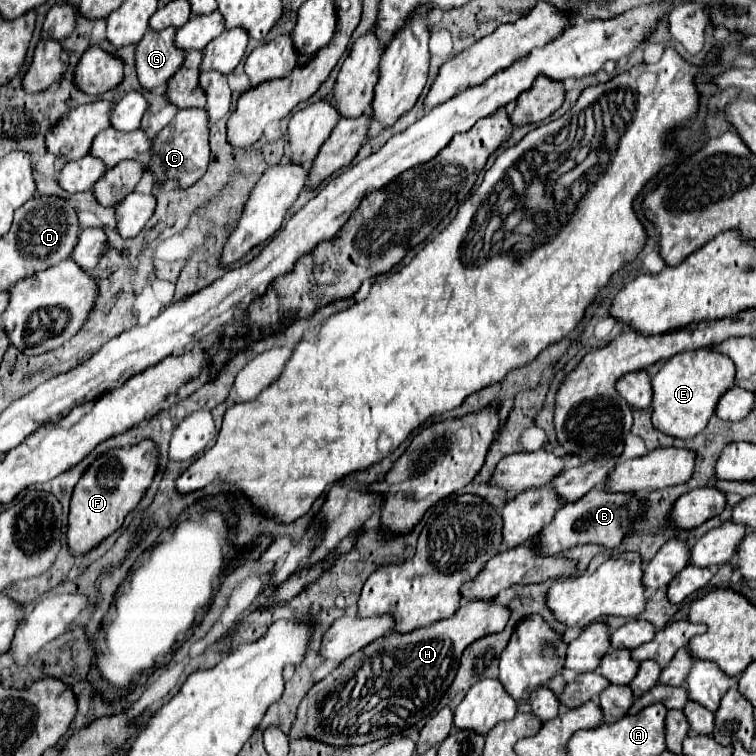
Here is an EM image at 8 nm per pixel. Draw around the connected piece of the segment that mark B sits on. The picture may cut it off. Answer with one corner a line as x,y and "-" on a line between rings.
593,489
589,491
583,499
575,503
565,503
553,517
553,521
543,527
543,531
533,539
533,545
537,549
537,555
559,555
565,549
571,549
575,545
583,543
597,543
605,545
609,549
617,549
619,543
625,537
627,523
631,523
631,517
641,515
643,505
637,497
633,497
627,503
627,495
623,493
609,493
603,489

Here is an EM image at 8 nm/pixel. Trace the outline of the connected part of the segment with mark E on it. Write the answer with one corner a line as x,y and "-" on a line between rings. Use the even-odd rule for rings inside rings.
713,349
673,355
651,379
653,427
657,431
665,431
665,435
679,439
695,437
703,431
703,427
707,427
707,421
715,413
715,403
719,401
719,397
733,387
733,377
735,365
731,365
731,359
721,353
715,353

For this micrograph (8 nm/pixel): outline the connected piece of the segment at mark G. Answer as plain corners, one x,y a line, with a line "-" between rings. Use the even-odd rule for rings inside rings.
175,27
161,33
147,33
135,49
135,71
143,89
165,85
167,79
181,67
185,53
173,45

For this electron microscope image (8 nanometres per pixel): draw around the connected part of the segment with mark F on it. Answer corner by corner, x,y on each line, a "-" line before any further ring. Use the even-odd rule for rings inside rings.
141,441
139,445
133,445
131,449
111,449
107,451
97,463
93,463
81,481
77,483
71,507
69,507
69,519
67,519
67,547
73,557
85,555
91,549
95,549
103,539
107,539
111,533
115,533
129,511
137,507
141,501
145,489
151,485
155,473
157,473
157,449
151,441

